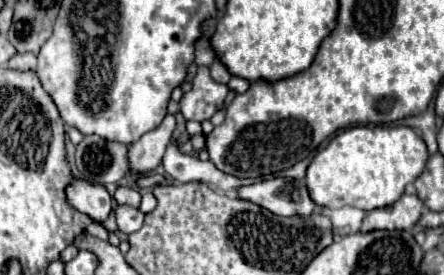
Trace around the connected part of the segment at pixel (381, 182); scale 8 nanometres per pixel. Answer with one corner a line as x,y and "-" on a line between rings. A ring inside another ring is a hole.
348,127
340,131
330,143
318,151
318,155
312,159
308,171
306,171
306,185
310,189
310,197
314,197
314,203
318,203
324,209
338,209
338,207
358,207
358,209
376,209
376,207
388,207
398,197
404,195
404,189
408,183
412,183
424,169
428,161
428,149
420,133
416,133
412,127

